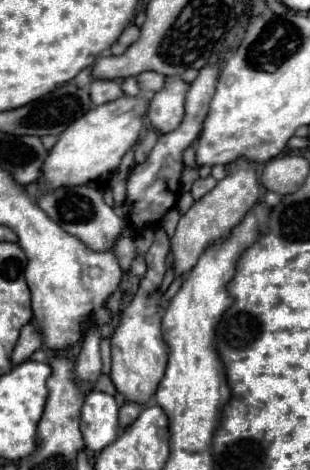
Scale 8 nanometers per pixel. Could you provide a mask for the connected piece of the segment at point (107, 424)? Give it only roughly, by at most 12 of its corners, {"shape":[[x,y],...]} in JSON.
{"shape":[[93,390],[81,410],[87,450],[119,434],[117,400]]}

